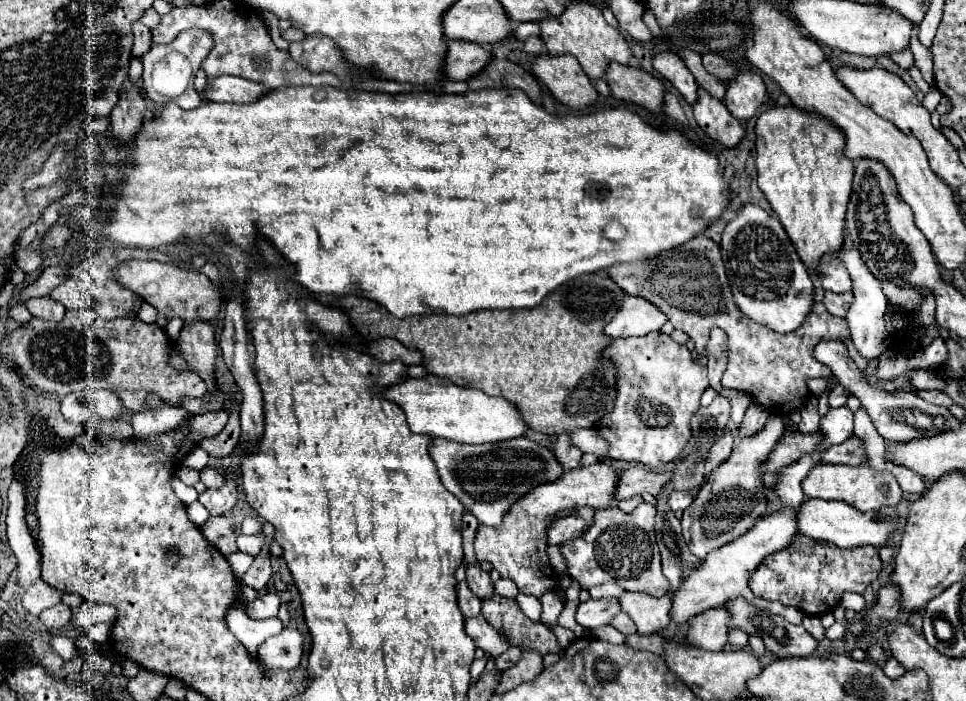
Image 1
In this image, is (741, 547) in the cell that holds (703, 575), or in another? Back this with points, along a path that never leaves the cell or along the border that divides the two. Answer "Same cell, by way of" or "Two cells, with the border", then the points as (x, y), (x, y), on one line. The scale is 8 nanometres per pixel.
Same cell, by way of (724, 569)

